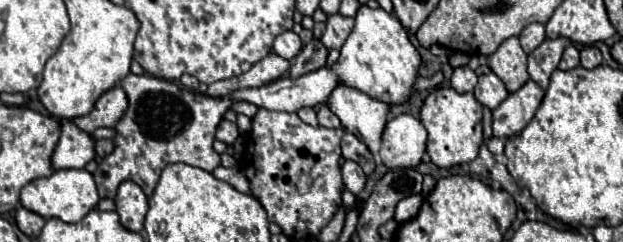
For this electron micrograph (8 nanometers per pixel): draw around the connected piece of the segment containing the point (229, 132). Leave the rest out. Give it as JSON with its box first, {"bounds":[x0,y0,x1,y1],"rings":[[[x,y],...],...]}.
{"bounds":[215,120,239,144],"rings":[[[221,120],[221,124],[217,126],[215,138],[221,140],[221,142],[225,142],[225,144],[233,144],[237,136],[239,136],[237,124],[235,124],[235,122],[227,122],[227,120]]]}

